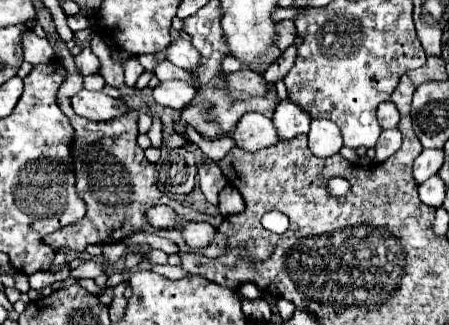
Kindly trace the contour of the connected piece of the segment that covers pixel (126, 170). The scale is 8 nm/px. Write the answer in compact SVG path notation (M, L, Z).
M130 110L128 114L124 114L124 116L120 116L120 118L114 118L114 120L110 120L110 122L92 122L92 120L86 120L86 118L82 118L82 116L78 116L76 112L74 114L70 114L68 116L70 118L70 122L72 122L72 126L74 126L74 130L76 130L76 136L74 136L74 146L72 146L72 154L74 154L74 162L76 162L76 190L78 190L78 194L80 194L80 198L86 202L86 206L88 206L88 212L86 212L86 216L82 218L82 222L78 222L78 224L72 224L72 226L66 226L66 228L60 228L58 232L54 232L54 234L48 234L46 238L44 238L44 242L48 244L48 246L52 246L54 250L60 250L60 248L66 248L66 250L74 250L74 252L84 252L86 250L86 246L90 246L90 244L112 244L112 242L120 242L122 238L126 238L126 236L130 236L130 234L134 234L134 232L140 232L140 230L144 230L144 232L148 232L148 222L146 222L146 212L152 208L152 206L158 206L158 204L166 204L166 206L172 206L172 210L176 212L176 216L180 218L180 226L178 226L178 230L156 230L156 232L160 232L162 236L166 236L166 238L172 238L178 246L180 244L184 244L184 240L182 240L182 234L180 234L180 228L182 228L182 224L184 222L208 222L208 224L212 224L214 228L216 228L216 232L218 232L218 226L222 224L222 216L206 216L206 214L200 214L200 212L196 212L196 210L192 210L192 208L186 208L186 206L182 206L180 202L176 202L176 200L170 200L170 198L166 198L158 188L156 188L156 184L154 184L154 164L150 164L148 160L146 160L146 156L144 156L144 150L138 146L138 142L136 142L136 138L138 138L138 112L136 110Z

